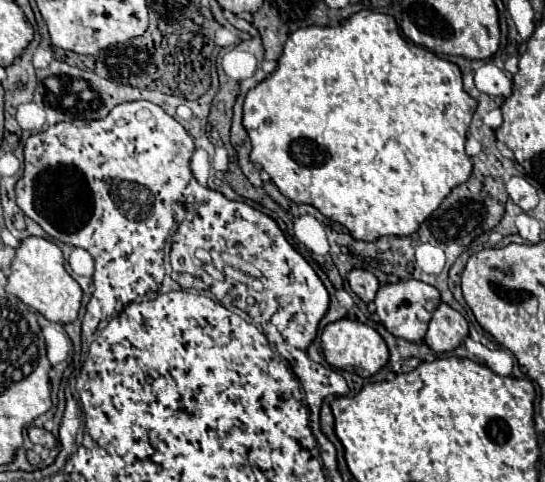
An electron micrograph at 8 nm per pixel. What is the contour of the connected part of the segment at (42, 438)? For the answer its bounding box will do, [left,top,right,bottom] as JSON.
[28,427,56,449]

